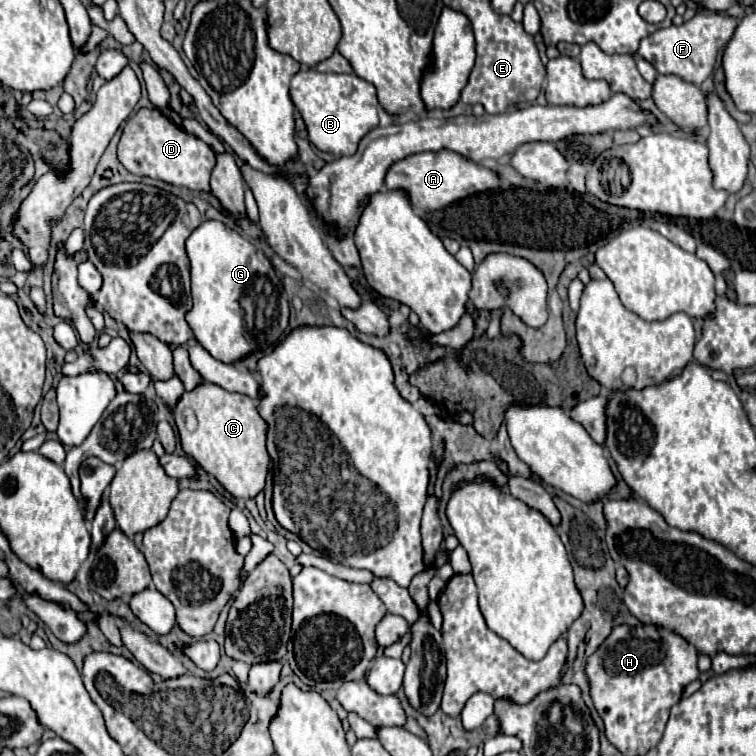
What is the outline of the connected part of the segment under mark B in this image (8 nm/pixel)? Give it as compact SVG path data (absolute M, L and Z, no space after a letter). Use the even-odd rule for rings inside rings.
M302 68L290 82L290 98L306 124L308 140L318 150L334 156L354 154L366 132L378 126L376 88L356 74L334 74Z

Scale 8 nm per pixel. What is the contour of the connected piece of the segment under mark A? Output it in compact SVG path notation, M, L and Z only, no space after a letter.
M438 150L438 152L412 154L404 160L394 162L386 174L386 186L390 190L396 190L396 188L406 190L414 210L418 214L424 215L428 212L440 210L444 206L456 202L456 200L466 198L466 196L486 192L490 188L498 188L500 176L486 166L470 162L462 154L456 154L450 150Z

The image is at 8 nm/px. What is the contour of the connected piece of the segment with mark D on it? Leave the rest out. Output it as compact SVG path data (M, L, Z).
M140 108L122 130L118 142L120 162L134 174L164 180L186 190L210 190L210 172L216 164L214 152L208 144L190 132L184 132L158 108Z

